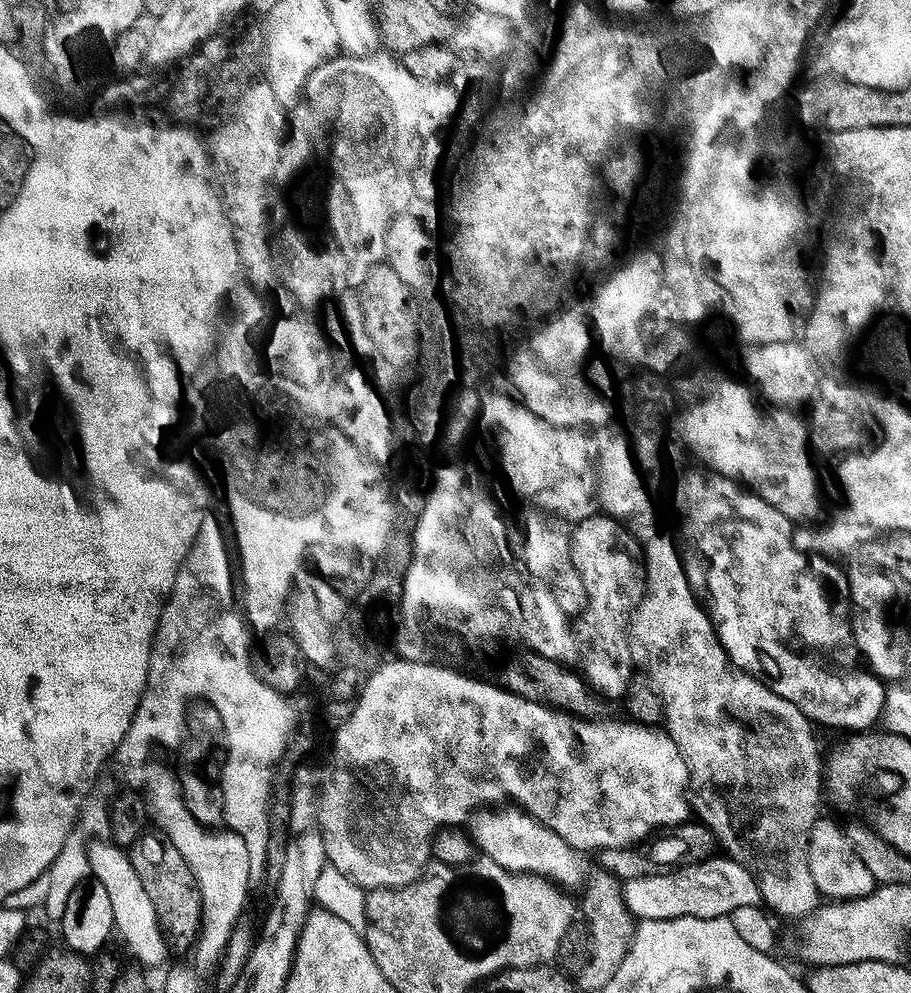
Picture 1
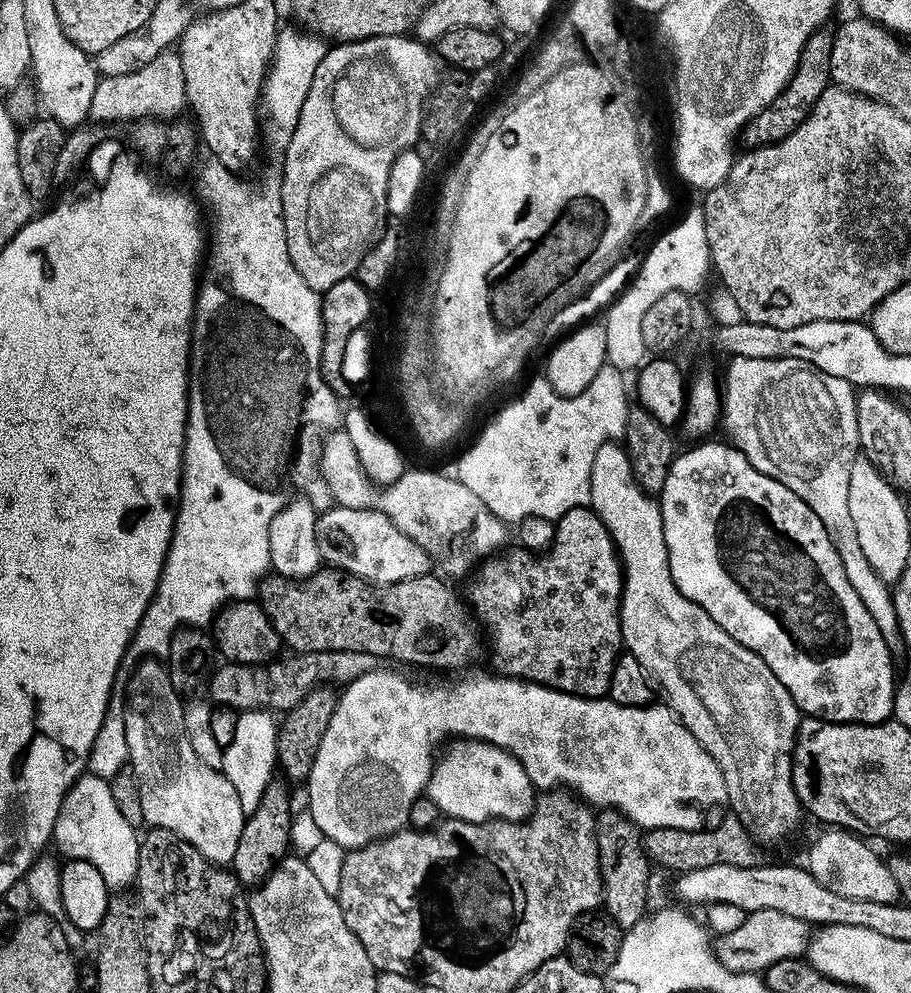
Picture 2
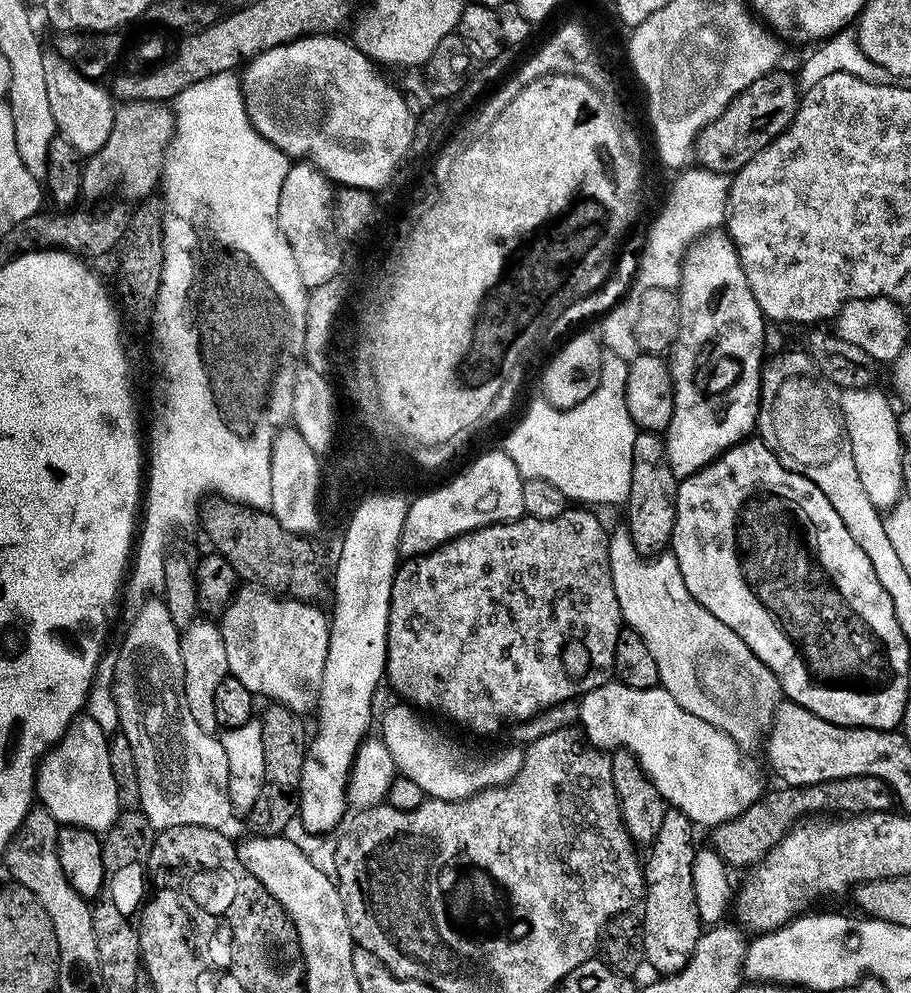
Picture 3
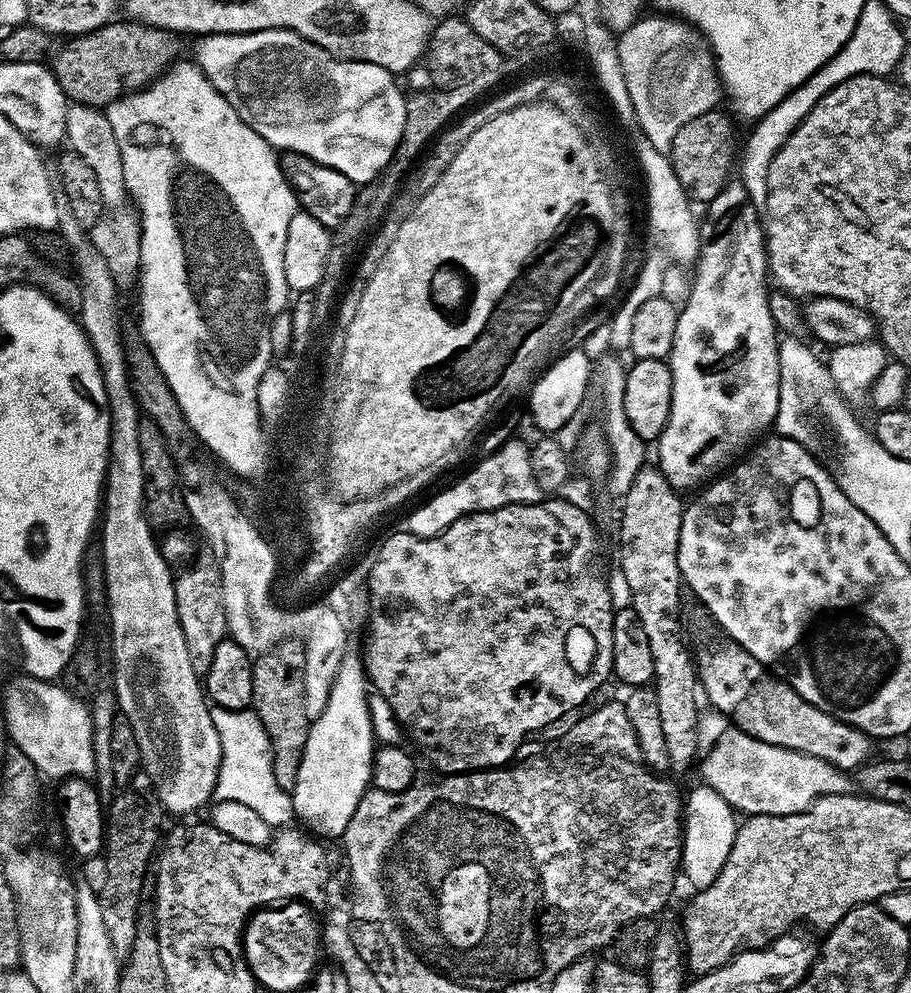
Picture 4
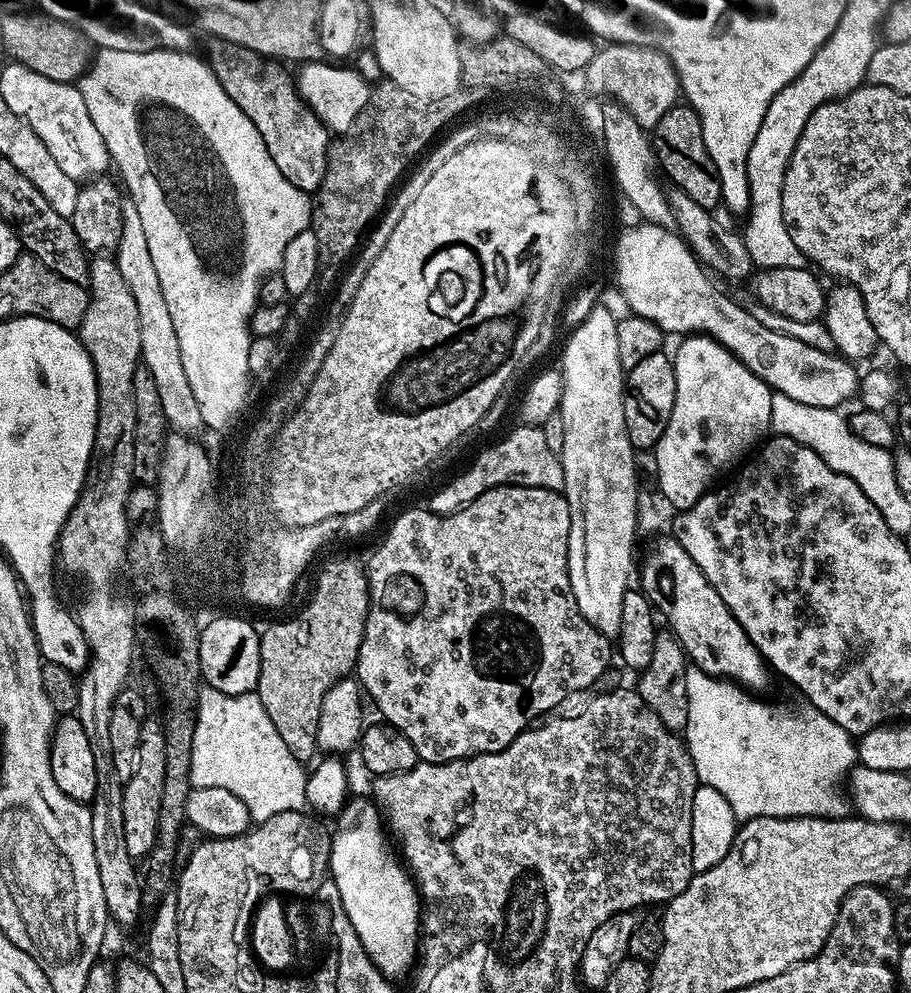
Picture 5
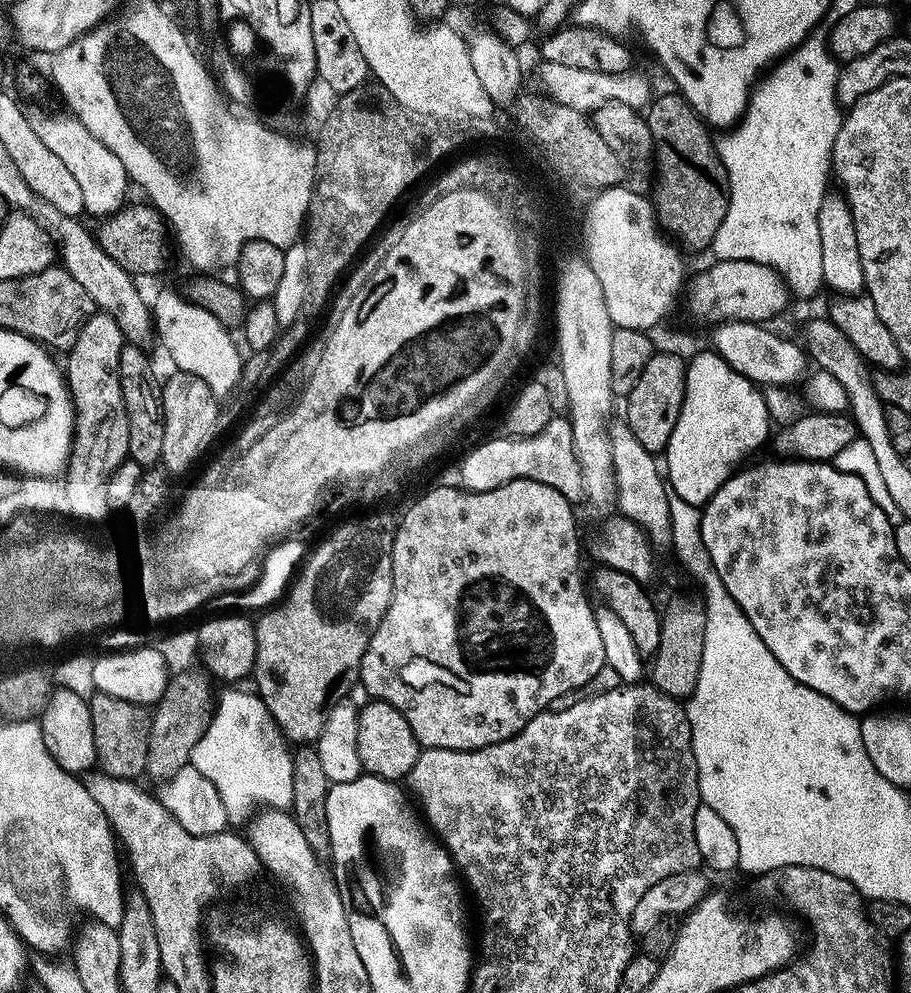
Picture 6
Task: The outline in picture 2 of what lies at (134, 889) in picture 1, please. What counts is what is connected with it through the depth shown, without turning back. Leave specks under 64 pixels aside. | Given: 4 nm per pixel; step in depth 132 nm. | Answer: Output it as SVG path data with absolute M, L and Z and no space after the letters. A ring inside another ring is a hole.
M91 774L77 780L60 807L56 825L52 831L54 848L68 860L81 860L94 866L106 882L109 890L124 888L133 883L138 870L141 837L137 829L114 806L114 794L109 781Z

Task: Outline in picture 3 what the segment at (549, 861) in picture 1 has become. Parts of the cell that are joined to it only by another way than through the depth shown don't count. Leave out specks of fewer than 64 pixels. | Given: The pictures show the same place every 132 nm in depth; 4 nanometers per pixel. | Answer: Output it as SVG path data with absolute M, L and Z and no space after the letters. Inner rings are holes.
M395 702L382 716L380 738L387 746L399 775L410 778L422 788L427 797L435 800L464 800L487 788L503 787L517 776L524 764L524 752L517 745L507 745L498 756L476 756L458 741L436 736L406 702Z

